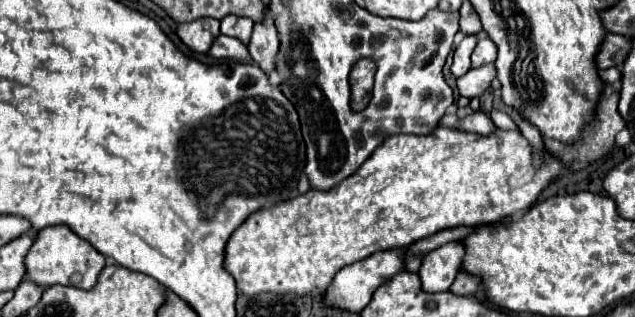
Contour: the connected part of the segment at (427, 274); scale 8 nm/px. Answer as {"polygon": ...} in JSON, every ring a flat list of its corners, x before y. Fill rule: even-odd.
{"polygon":[[449,242,423,258,423,266,419,270,423,290,427,292,443,292,449,290,457,272,461,270,461,262,465,256,463,242]]}

